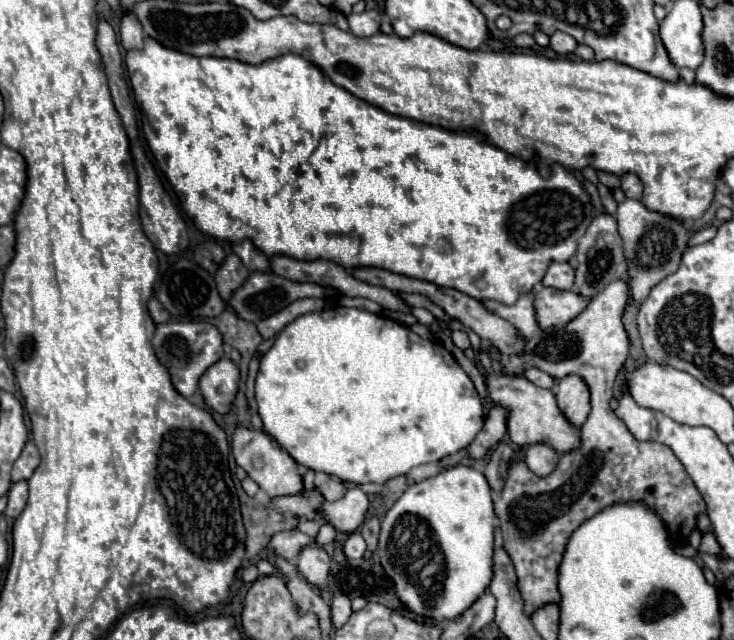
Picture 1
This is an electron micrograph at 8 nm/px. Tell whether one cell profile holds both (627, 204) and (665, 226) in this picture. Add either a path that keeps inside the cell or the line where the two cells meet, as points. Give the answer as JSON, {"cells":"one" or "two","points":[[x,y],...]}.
{"cells":"one","points":[[646,215]]}

